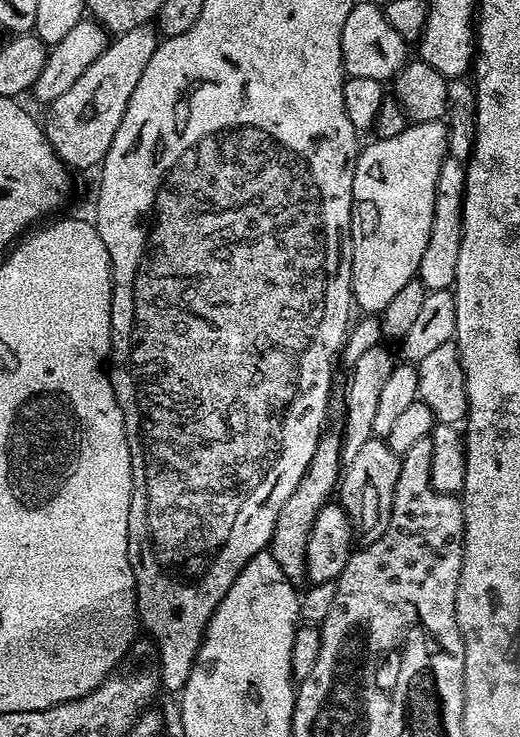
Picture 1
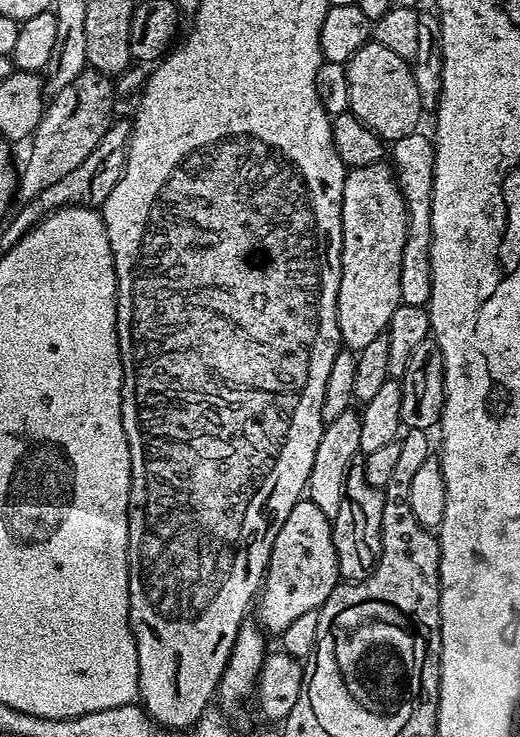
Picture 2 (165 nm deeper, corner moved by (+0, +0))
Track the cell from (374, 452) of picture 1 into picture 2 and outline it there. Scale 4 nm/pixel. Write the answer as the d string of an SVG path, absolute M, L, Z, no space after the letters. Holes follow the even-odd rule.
M349 467L348 477L344 480L342 510L338 510L338 514L332 520L332 537L341 581L365 580L379 562L383 505L383 491L370 486L370 482L366 482L363 467Z

